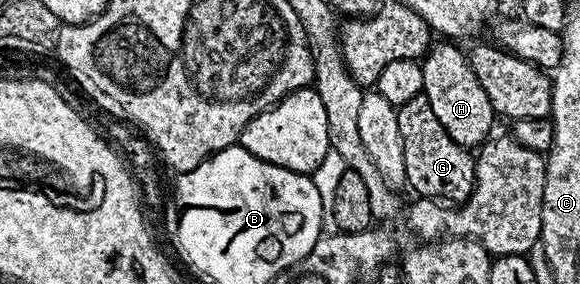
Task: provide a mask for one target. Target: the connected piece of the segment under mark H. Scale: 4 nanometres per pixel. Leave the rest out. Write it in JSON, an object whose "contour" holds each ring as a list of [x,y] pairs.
{"contour":[[[440,41],[429,47],[424,55],[420,68],[424,89],[422,94],[430,101],[430,109],[434,109],[434,117],[450,133],[450,137],[458,145],[476,149],[487,143],[493,134],[492,122],[498,119],[492,108],[490,98],[486,95],[474,69],[468,63],[468,55],[460,52],[455,42]]]}

